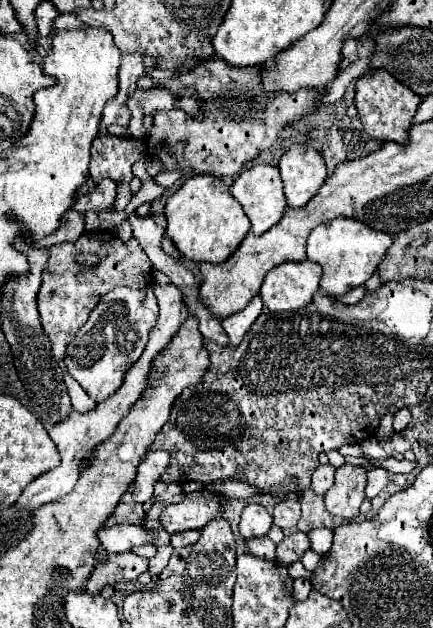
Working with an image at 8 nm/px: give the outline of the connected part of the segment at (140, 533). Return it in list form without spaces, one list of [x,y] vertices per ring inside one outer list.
[[[112,525],[98,529],[98,541],[108,553],[124,553],[132,547],[154,543],[154,533],[140,525]]]

